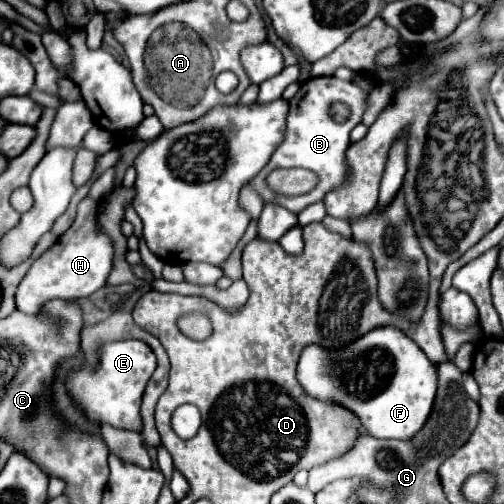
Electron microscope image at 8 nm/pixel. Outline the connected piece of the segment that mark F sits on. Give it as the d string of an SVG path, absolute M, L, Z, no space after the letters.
M378 326L360 336L358 340L346 344L346 348L326 350L318 344L310 344L302 350L298 368L296 368L298 384L316 400L338 404L350 410L360 422L362 430L374 438L394 438L394 440L412 440L414 434L426 424L436 388L438 388L438 368L428 356L396 326Z

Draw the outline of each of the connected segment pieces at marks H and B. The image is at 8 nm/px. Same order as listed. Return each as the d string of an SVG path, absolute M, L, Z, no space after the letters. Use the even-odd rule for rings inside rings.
M86 196L78 204L78 214L74 224L66 230L66 234L60 236L60 240L38 260L34 260L32 268L24 276L24 280L18 286L16 292L16 308L26 314L36 314L44 302L52 298L64 298L74 300L80 296L90 296L98 288L104 286L104 280L110 274L112 268L112 256L114 256L114 242L108 234L98 228L98 202L94 202L90 196Z
M326 76L326 78L310 78L306 82L300 84L300 90L296 92L296 96L290 100L290 114L288 114L288 132L286 132L286 142L282 142L282 146L278 146L276 154L270 158L270 162L264 166L264 170L250 182L258 194L264 198L264 202L276 202L284 208L288 208L290 212L298 214L300 210L304 210L306 206L322 200L326 196L326 192L330 192L332 188L340 186L346 180L346 160L344 154L350 146L350 130L362 122L362 114L366 110L366 100L368 100L368 92L364 92L358 84L354 82L344 82L338 80L336 76ZM332 102L346 102L352 110L350 118L342 124L334 122L328 114L328 108ZM276 168L308 168L312 170L320 180L318 186L302 196L284 196L284 194L276 194L266 186L266 176L276 170Z

